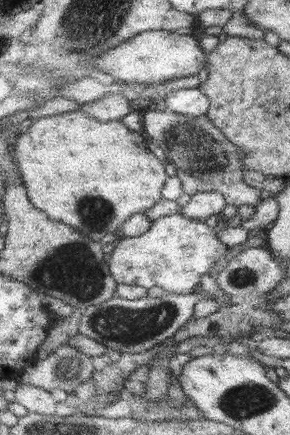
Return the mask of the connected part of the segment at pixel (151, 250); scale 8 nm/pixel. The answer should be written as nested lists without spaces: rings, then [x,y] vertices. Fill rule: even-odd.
[[[181,213],[167,215],[153,221],[152,227],[139,237],[123,238],[111,254],[110,271],[118,284],[137,285],[145,288],[159,286],[169,293],[189,294],[201,282],[203,274],[209,274],[211,266],[227,254],[228,246],[221,242],[215,229],[209,228],[205,221],[197,221]]]

